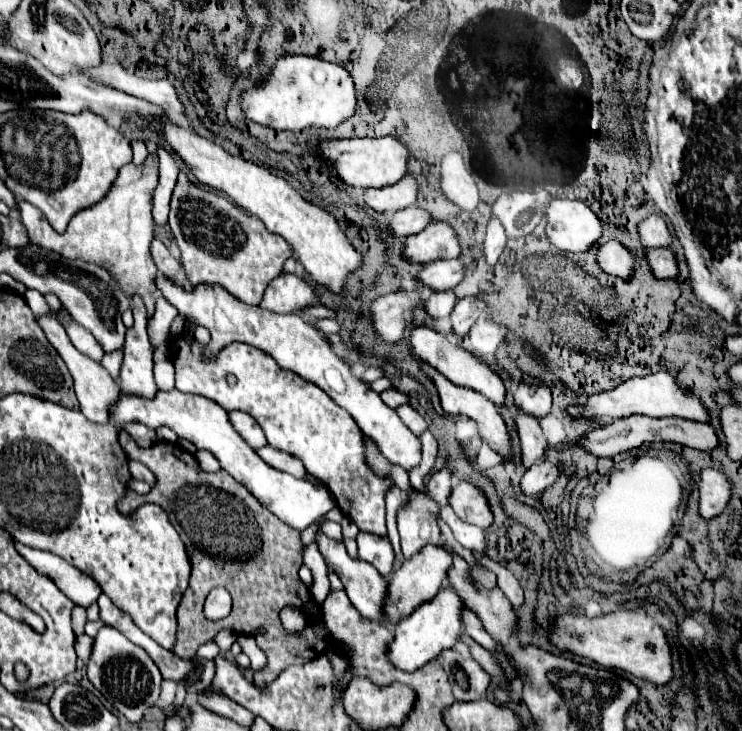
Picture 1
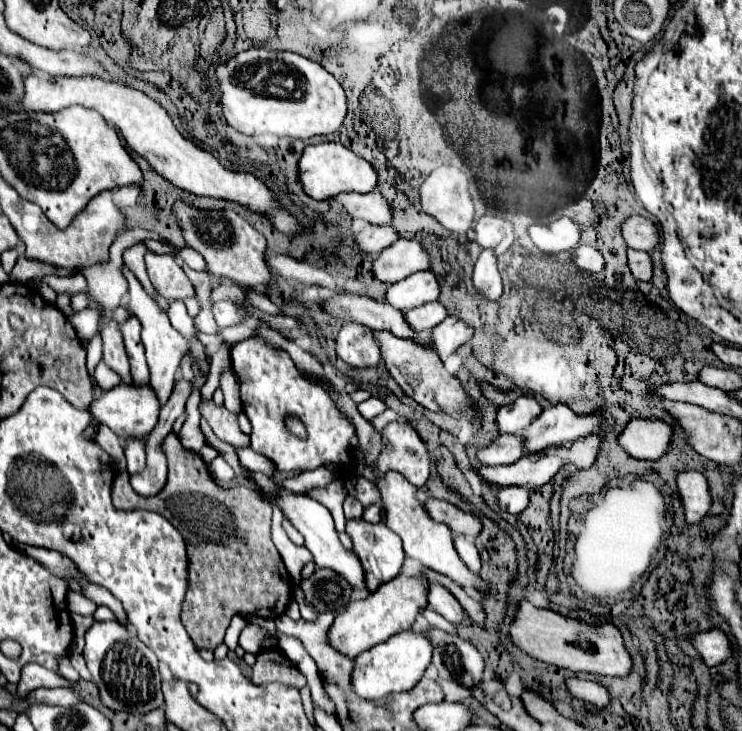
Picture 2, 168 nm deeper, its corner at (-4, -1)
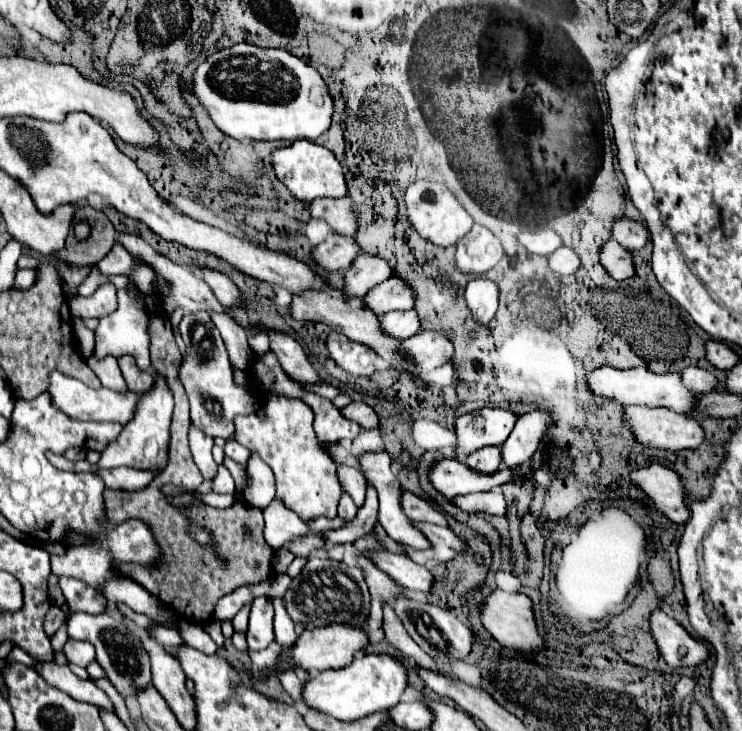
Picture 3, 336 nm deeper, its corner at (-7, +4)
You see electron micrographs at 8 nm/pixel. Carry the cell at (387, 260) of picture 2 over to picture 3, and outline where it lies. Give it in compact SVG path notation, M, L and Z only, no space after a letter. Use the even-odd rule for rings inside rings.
M360 254L344 274L344 300L350 302L362 298L362 294L388 280L390 276L394 276L394 270L390 270L386 260L370 254Z

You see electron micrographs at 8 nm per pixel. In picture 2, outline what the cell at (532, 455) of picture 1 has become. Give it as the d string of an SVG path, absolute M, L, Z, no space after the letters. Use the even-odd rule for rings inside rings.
M501 435L489 447L479 451L479 461L483 465L511 465L525 455L521 435Z

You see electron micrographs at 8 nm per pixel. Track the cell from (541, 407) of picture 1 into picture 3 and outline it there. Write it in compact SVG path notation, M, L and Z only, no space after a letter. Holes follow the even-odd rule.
M482 408L478 412L468 412L458 416L454 422L456 432L456 460L464 462L468 454L484 448L502 444L510 428L514 428L516 416L500 408Z

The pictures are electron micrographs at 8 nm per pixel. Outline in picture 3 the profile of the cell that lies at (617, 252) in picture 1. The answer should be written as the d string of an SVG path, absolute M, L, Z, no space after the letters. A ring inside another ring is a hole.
M560 246L560 248L554 250L552 254L548 254L546 260L548 260L550 270L556 272L556 274L560 274L560 276L574 274L574 272L580 268L580 258L578 258L578 254L576 254L572 248L566 248L566 246Z

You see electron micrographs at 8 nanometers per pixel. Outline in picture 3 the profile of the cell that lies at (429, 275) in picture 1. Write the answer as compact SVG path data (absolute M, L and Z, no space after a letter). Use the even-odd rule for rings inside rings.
M388 278L362 298L362 306L380 318L392 310L410 310L414 294L410 294L410 286L402 278Z

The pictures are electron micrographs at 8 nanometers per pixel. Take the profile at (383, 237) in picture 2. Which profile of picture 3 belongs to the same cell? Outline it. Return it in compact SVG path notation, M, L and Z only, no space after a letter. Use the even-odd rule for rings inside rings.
M330 234L324 238L324 242L320 242L312 248L310 258L318 268L322 268L326 272L336 272L336 270L346 270L346 266L350 266L350 262L360 252L362 250L358 248L358 244L352 238Z

